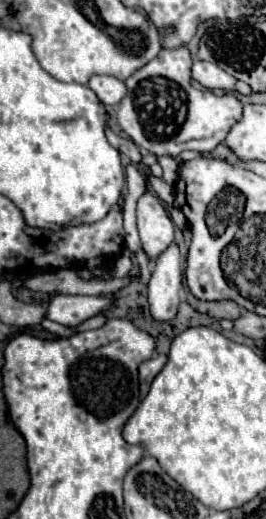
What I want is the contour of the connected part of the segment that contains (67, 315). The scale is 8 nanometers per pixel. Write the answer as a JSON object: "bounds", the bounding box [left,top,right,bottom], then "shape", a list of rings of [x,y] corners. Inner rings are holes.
{"bounds":[47,295,111,325],"shape":[[[55,295],[47,301],[47,319],[61,325],[79,325],[81,321],[111,307],[107,297],[85,297],[85,295]]]}

